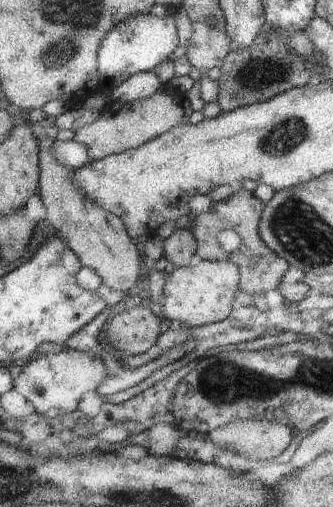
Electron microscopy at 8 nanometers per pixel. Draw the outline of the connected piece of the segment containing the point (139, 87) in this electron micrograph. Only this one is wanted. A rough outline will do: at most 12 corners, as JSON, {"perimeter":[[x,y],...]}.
{"perimeter":[[136,73],[113,89],[111,100],[134,103],[156,95],[164,83]]}

